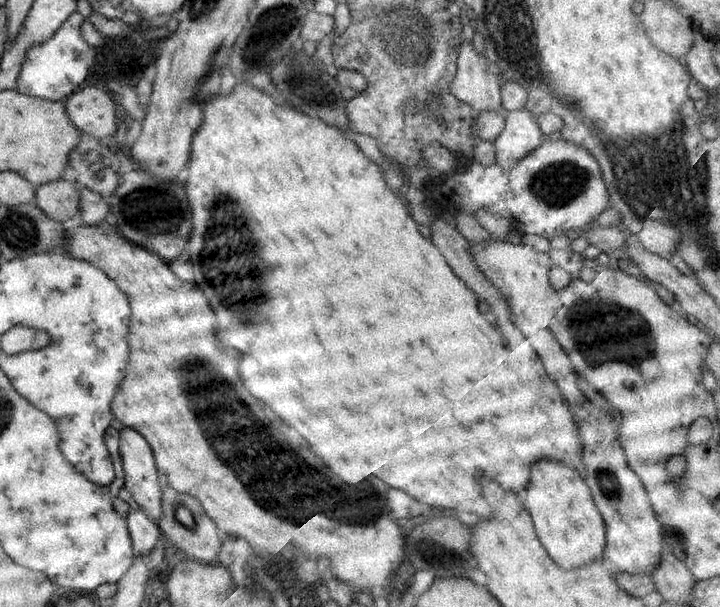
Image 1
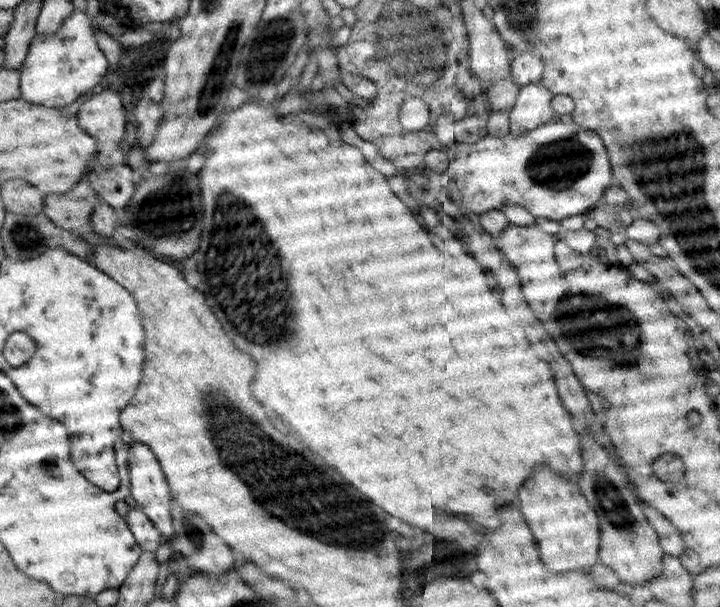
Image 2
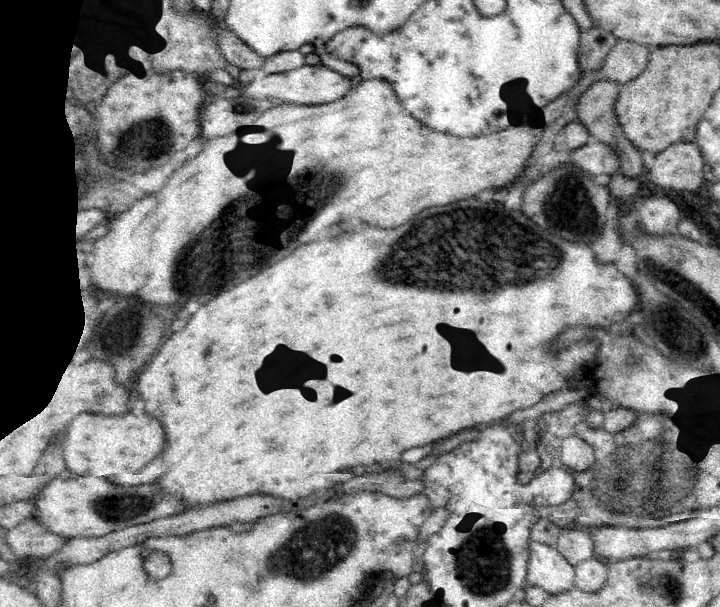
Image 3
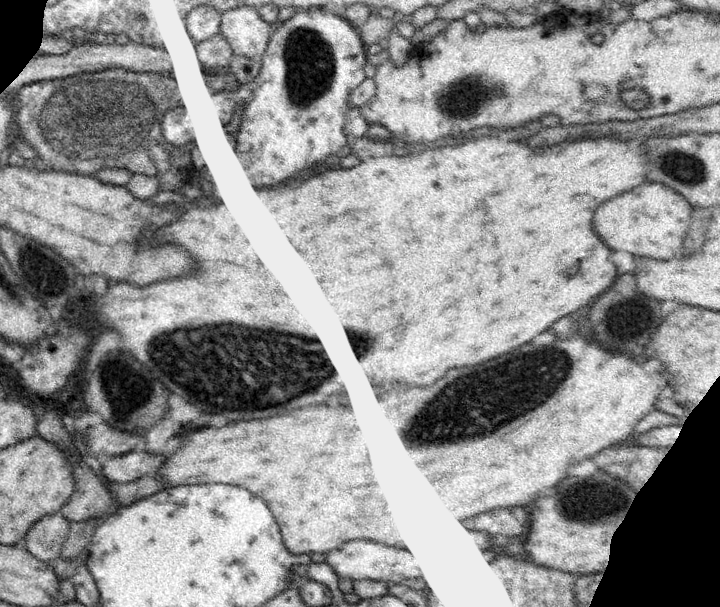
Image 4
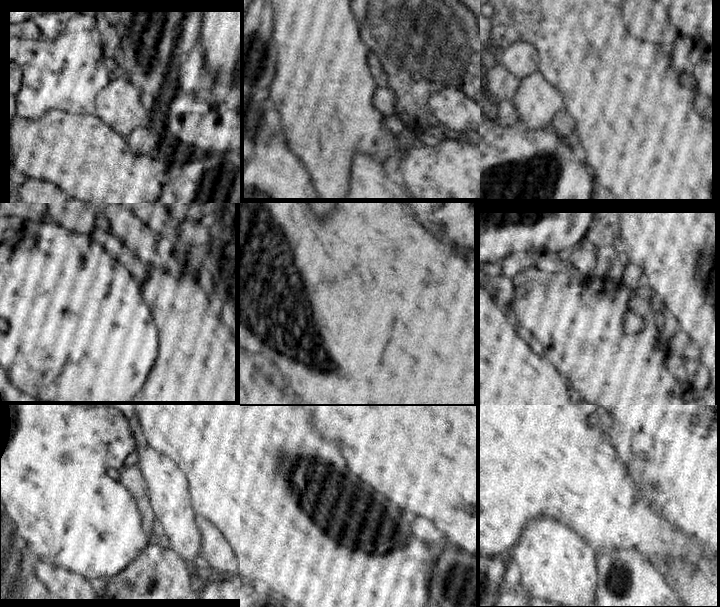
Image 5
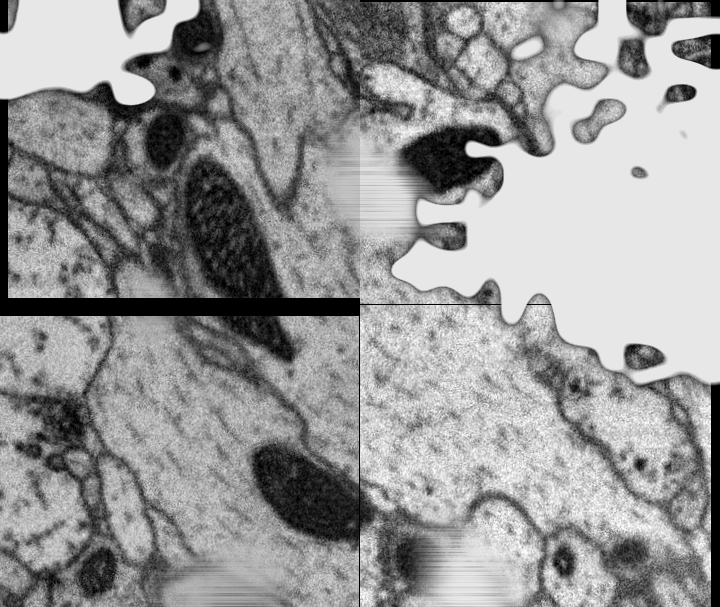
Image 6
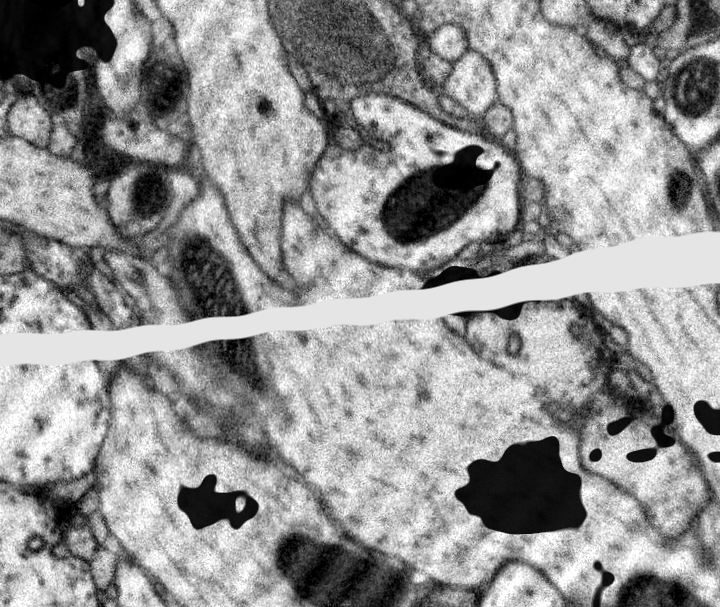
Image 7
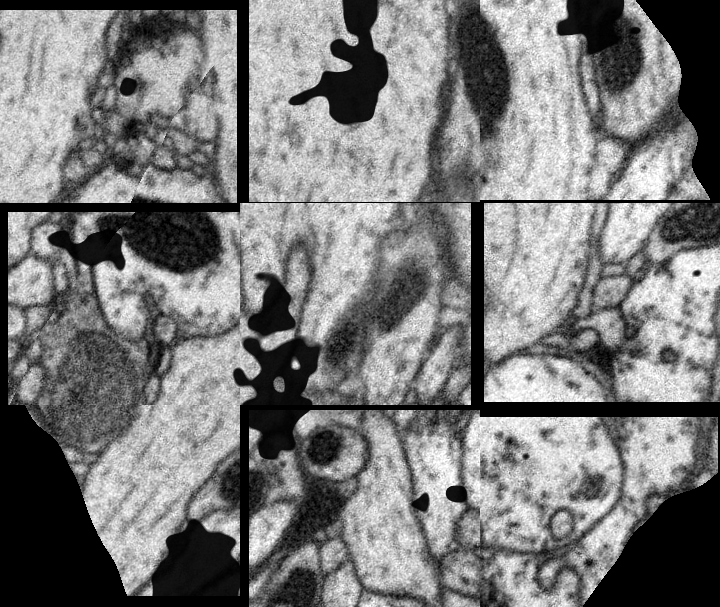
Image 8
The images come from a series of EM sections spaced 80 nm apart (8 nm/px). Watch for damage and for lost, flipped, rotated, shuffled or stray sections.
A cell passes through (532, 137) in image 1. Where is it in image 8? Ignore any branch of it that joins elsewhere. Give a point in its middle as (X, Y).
(28, 282)

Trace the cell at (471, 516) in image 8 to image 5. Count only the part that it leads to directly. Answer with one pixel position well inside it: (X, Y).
(72, 208)

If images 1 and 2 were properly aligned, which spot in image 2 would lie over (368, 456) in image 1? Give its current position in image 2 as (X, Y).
(375, 461)

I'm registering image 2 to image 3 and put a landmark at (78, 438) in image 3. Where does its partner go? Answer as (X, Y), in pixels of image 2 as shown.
(563, 565)

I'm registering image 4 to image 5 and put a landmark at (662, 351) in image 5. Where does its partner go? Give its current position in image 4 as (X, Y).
(501, 29)

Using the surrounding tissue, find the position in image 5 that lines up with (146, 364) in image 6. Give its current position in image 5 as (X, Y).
(195, 379)

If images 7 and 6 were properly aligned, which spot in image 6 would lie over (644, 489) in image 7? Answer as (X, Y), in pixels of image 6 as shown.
(631, 439)

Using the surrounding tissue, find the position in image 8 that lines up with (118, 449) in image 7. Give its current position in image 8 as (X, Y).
(520, 337)

